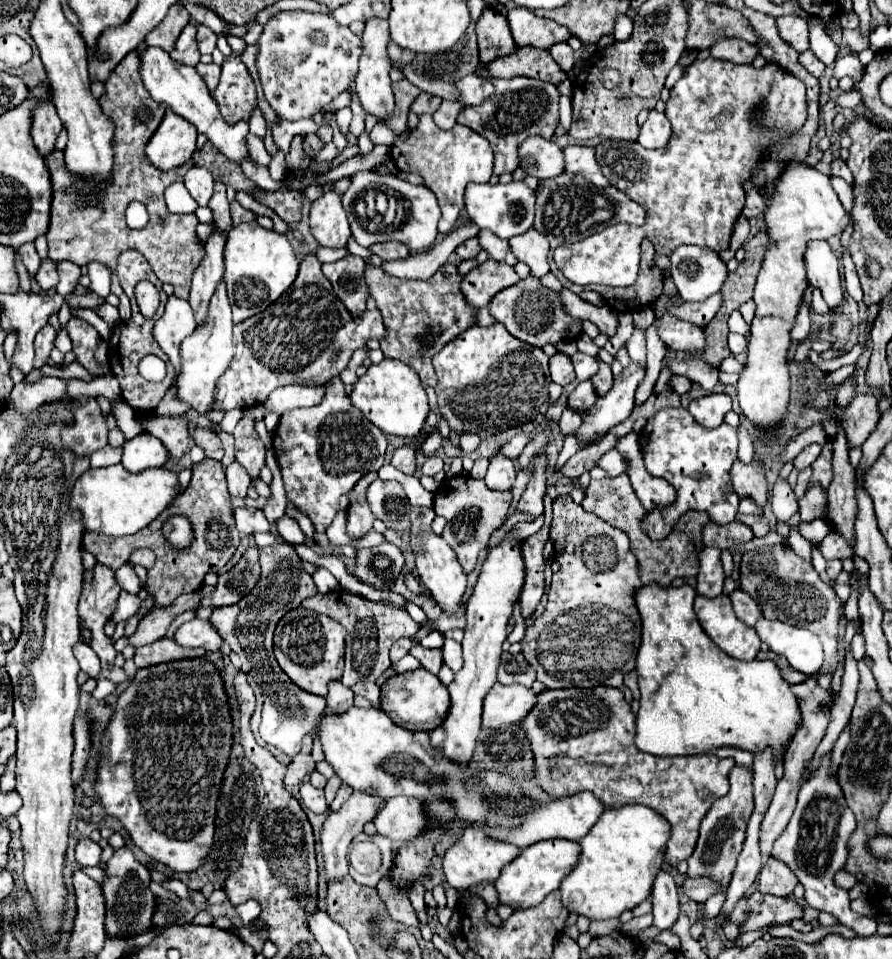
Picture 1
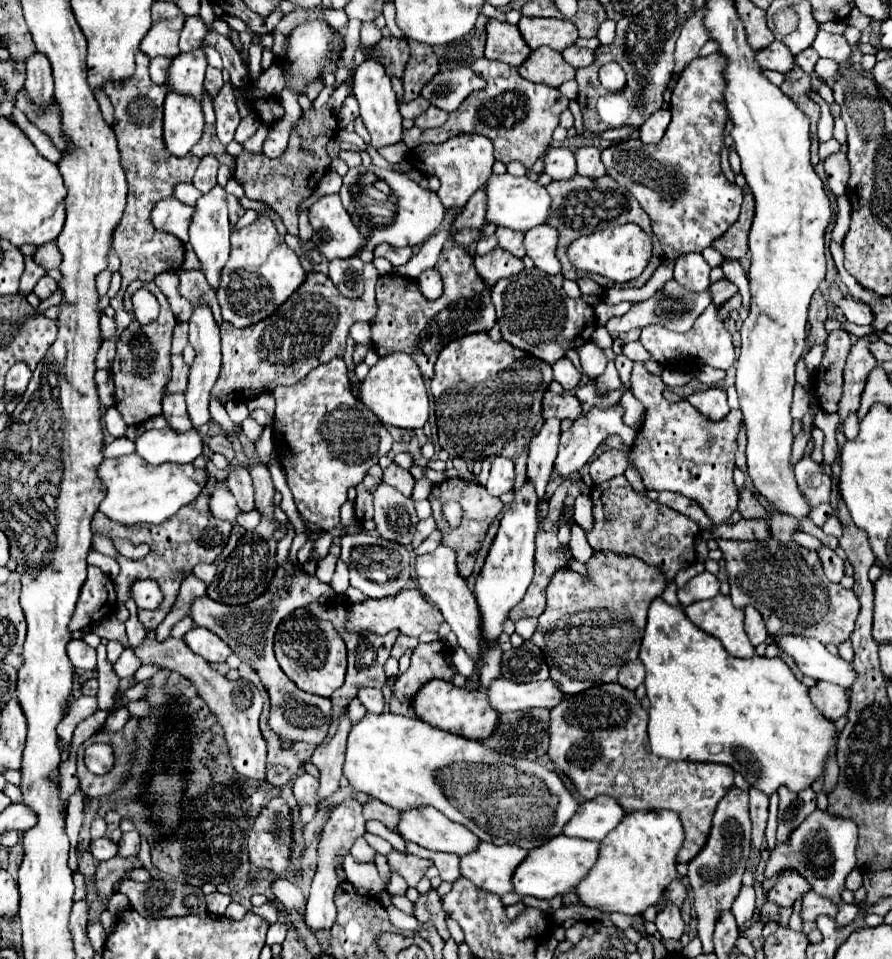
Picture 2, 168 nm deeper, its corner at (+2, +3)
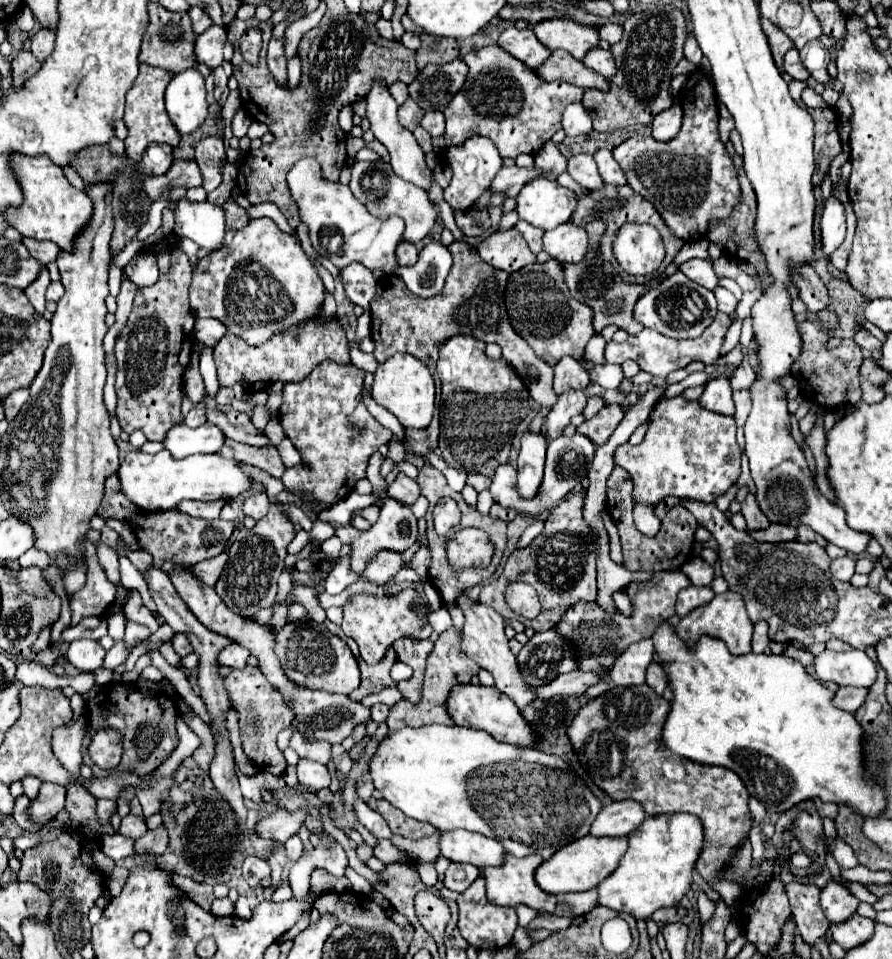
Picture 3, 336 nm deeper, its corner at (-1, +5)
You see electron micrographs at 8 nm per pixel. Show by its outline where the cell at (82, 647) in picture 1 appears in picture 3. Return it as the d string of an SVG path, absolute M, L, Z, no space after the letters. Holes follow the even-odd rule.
M75 640L69 644L67 660L81 672L97 670L103 664L105 650L95 640Z

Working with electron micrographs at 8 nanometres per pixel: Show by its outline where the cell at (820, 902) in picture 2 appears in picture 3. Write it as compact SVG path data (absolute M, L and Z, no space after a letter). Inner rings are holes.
M831 880L821 890L821 908L831 922L847 920L857 912L857 906L859 906L859 900L847 890L843 882Z

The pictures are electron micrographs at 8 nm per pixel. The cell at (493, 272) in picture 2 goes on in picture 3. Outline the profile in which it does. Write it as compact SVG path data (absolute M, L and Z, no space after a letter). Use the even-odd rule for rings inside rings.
M515 228L493 232L477 246L477 252L487 264L509 274L537 262L537 256L531 252L531 248L527 248L527 242L523 236L519 236L519 232L515 232Z

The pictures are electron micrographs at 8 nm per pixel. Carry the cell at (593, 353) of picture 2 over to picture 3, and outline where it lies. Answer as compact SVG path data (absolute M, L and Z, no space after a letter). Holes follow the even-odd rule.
M719 312L717 318L713 320L713 324L703 332L703 336L699 336L695 340L675 340L675 338L667 338L667 336L653 332L653 330L643 330L635 336L629 336L629 340L625 340L625 342L613 342L611 340L605 346L605 358L611 364L623 364L625 360L635 360L643 372L665 378L669 372L685 368L693 360L701 360L707 366L715 364L719 360L719 348L723 344L727 328L729 328L729 318L727 318L727 314Z

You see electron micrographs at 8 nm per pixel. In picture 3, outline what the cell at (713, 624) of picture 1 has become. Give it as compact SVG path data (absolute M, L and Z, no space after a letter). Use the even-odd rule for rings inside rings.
M723 592L717 594L709 604L693 610L691 614L687 614L685 618L681 618L679 626L677 626L677 634L681 640L685 640L689 646L695 646L695 642L701 636L711 636L711 638L719 638L727 644L729 652L739 656L739 654L749 654L751 652L751 634L753 634L753 622L747 616L745 604L743 604L743 596L739 596L737 592Z

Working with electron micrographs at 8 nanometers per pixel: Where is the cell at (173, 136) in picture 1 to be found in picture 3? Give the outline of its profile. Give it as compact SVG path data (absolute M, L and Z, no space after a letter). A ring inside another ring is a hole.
M187 68L171 78L165 88L165 106L181 134L195 132L207 118L205 78L197 68Z

